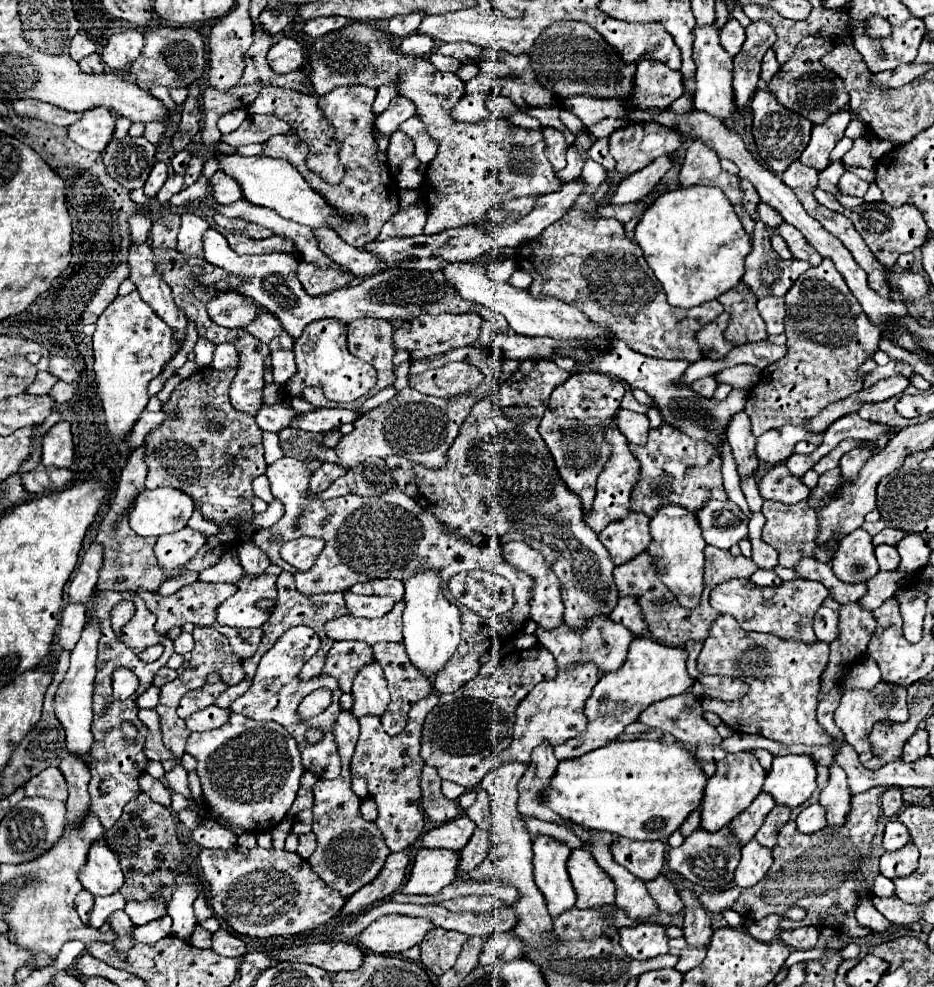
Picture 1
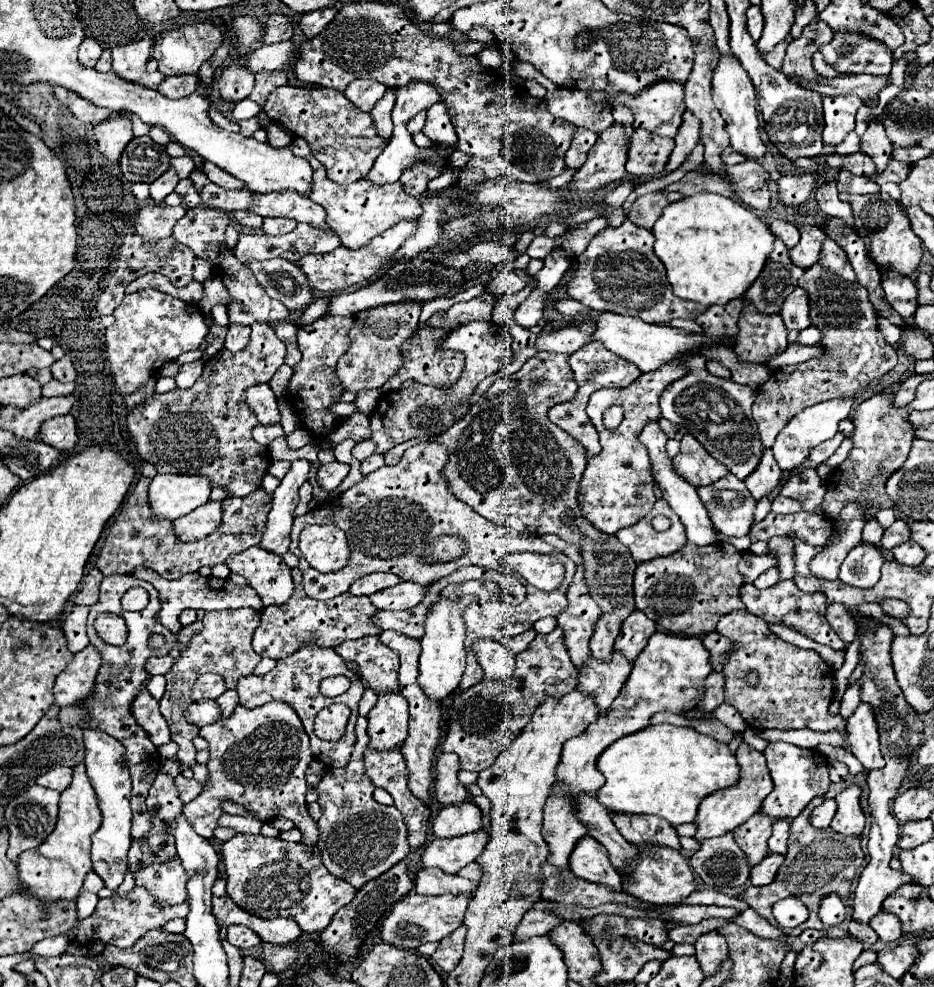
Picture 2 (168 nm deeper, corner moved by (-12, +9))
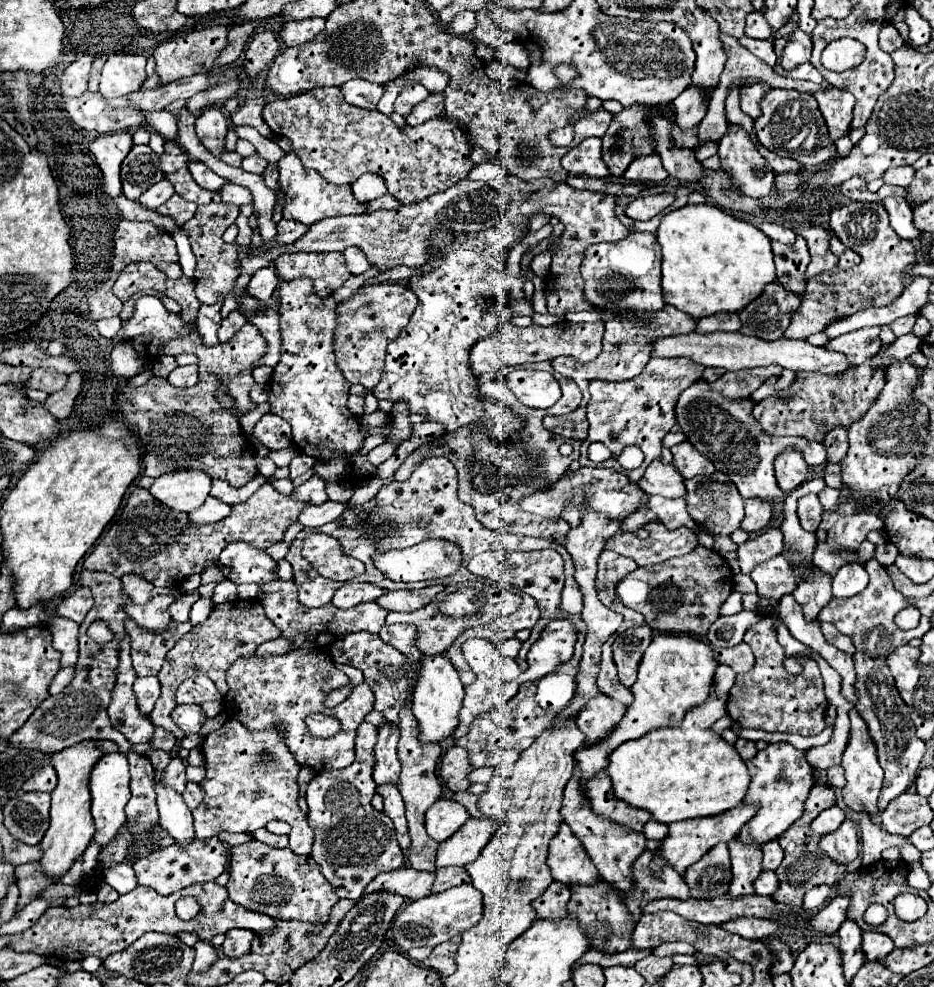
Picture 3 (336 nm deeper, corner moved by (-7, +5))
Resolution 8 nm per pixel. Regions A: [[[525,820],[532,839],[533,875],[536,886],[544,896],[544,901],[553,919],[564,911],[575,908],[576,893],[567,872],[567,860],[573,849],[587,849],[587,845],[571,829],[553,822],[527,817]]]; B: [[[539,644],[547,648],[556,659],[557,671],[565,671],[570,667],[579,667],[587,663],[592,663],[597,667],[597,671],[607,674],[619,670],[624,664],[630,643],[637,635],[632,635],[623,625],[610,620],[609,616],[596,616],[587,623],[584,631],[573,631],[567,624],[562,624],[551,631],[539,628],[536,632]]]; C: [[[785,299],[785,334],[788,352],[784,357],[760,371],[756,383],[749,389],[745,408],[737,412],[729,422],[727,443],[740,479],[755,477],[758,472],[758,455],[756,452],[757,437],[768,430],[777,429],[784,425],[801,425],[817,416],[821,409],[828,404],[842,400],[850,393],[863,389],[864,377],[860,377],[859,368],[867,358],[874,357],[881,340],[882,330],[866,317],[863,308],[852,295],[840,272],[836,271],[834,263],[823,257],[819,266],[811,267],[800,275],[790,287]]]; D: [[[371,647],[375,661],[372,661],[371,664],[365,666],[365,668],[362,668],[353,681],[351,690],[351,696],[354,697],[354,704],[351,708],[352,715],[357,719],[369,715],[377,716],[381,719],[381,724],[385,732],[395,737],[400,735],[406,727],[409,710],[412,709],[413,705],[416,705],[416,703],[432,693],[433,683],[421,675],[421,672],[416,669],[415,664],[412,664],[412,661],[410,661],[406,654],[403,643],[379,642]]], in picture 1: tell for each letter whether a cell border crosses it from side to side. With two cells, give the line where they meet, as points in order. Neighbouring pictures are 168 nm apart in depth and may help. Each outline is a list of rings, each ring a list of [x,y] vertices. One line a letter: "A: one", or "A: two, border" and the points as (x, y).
A: two, border (532, 839), (539, 833), (549, 835), (563, 841), (571, 850)
B: one
C: two, border (742, 411), (747, 415), (751, 432), (756, 437)
D: two, border (374, 662), (383, 671), (383, 678), (388, 686), (390, 696), (390, 701), (381, 718)

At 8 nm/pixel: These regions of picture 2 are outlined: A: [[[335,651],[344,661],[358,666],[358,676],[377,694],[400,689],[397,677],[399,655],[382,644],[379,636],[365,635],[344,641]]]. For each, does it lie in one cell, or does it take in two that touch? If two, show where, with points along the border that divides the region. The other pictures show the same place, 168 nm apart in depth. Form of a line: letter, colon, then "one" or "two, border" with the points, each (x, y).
A: one

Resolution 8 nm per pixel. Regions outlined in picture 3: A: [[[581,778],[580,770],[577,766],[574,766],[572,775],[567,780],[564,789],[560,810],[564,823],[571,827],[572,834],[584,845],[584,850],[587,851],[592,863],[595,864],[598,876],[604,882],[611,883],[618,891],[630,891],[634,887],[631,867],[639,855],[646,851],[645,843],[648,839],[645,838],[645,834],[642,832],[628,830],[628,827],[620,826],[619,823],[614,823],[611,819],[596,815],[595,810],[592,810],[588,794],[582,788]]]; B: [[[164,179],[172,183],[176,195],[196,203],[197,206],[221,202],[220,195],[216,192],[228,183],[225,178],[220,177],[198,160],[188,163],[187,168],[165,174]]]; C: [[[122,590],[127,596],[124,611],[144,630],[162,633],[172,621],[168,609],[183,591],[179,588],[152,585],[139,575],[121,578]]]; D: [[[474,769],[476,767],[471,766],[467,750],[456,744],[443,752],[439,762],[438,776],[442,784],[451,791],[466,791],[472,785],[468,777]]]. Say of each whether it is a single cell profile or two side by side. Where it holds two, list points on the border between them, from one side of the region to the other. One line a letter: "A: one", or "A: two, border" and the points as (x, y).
A: one
B: two, border (185, 168), (200, 186), (216, 191)
C: one
D: one

